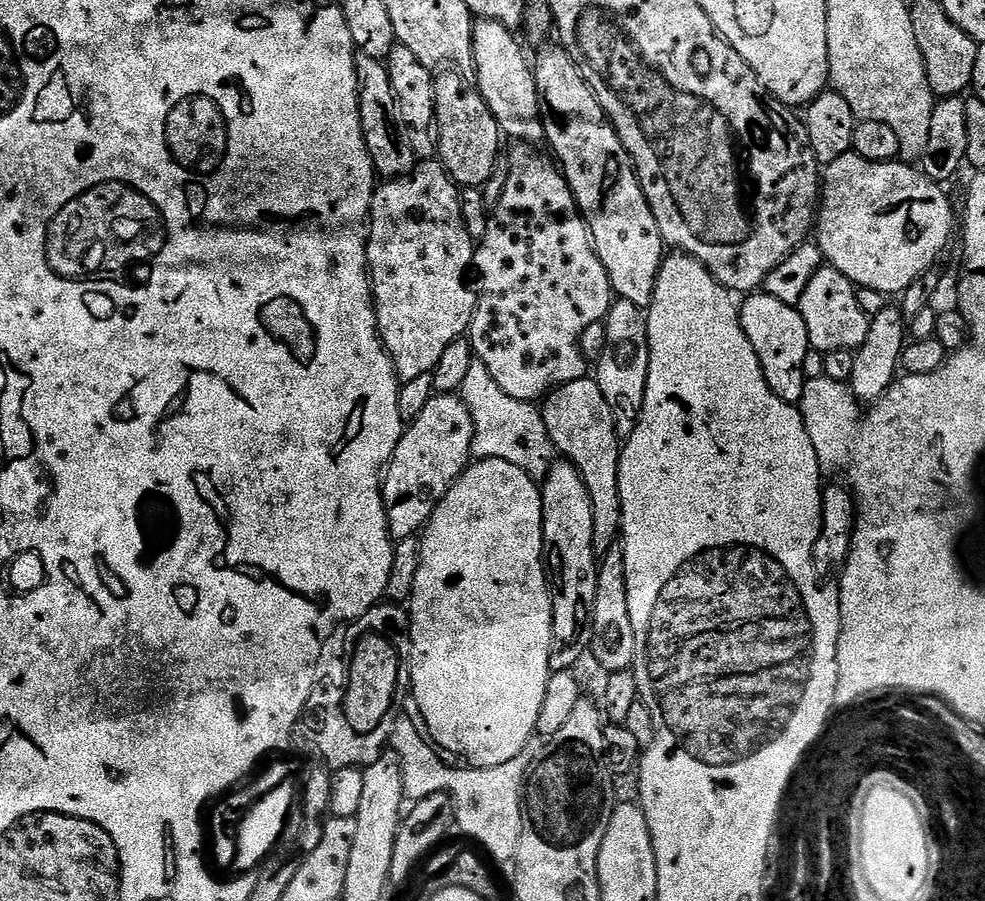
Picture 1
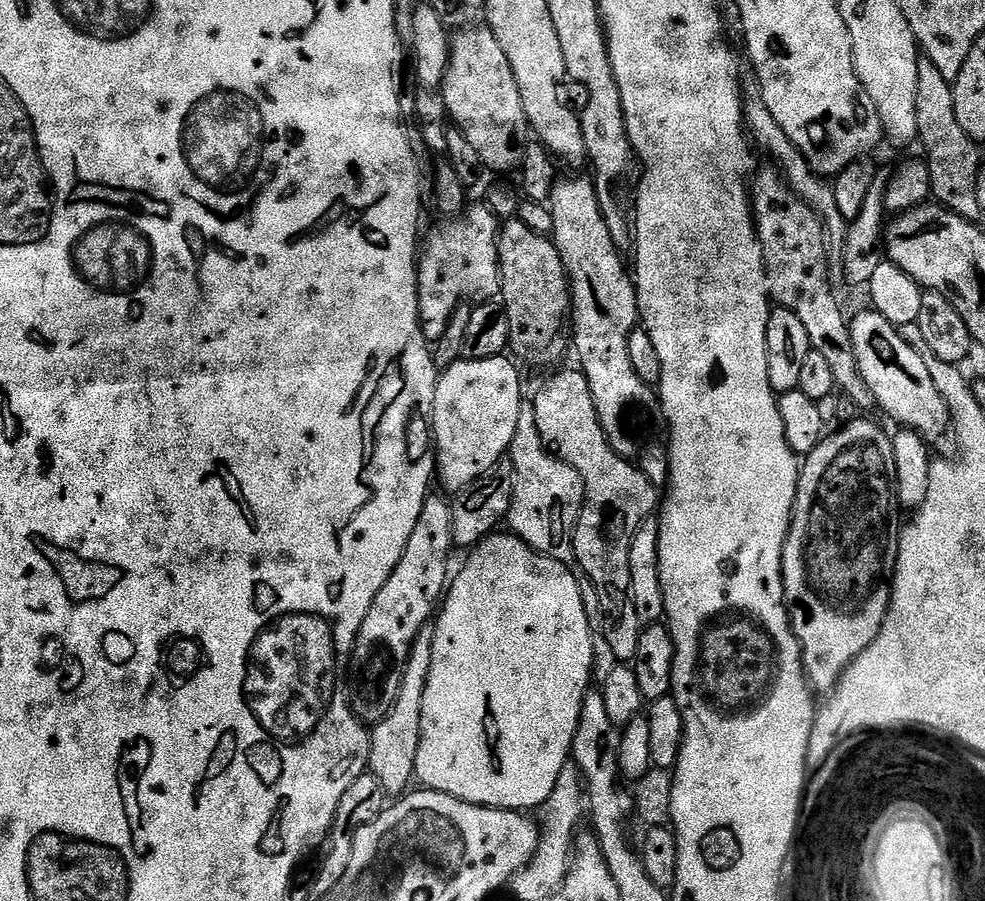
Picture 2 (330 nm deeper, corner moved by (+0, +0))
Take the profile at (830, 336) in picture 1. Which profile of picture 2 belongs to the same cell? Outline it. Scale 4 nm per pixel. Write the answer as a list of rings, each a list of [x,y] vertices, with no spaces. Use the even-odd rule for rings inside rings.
[[[874,310],[867,311],[860,316],[853,315],[850,327],[859,370],[866,378],[866,386],[870,386],[870,394],[874,394],[876,408],[890,419],[897,420],[897,425],[912,429],[929,442],[942,439],[948,428],[950,432],[952,413],[948,411],[948,404],[938,386],[934,386],[934,378],[930,378],[926,370],[922,354],[902,340],[895,324],[886,322],[886,318]]]

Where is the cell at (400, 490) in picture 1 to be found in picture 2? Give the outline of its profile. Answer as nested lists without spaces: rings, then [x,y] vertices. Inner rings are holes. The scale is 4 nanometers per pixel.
[[[507,355],[485,360],[459,360],[454,366],[439,373],[432,407],[432,439],[436,454],[438,484],[448,494],[469,488],[478,478],[487,476],[511,449],[514,430],[518,430],[520,413],[520,372],[508,361]]]

